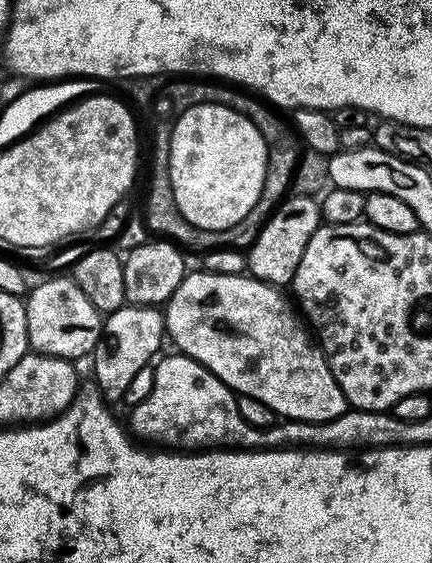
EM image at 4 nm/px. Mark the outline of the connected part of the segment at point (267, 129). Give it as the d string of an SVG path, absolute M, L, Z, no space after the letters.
M212 84L209 88L207 97L212 100L218 99L223 106L234 108L240 114L245 114L250 121L262 132L266 140L268 149L268 167L266 168L266 180L262 184L262 196L258 196L258 204L246 212L238 224L234 224L228 230L210 230L212 236L212 248L247 248L251 246L252 241L258 236L258 232L264 226L265 222L272 217L277 206L284 201L292 185L292 177L296 171L296 165L302 153L302 142L294 129L293 123L286 117L279 118L277 111L273 109L267 101L261 100L255 93L249 92L244 88L233 88L231 85Z

